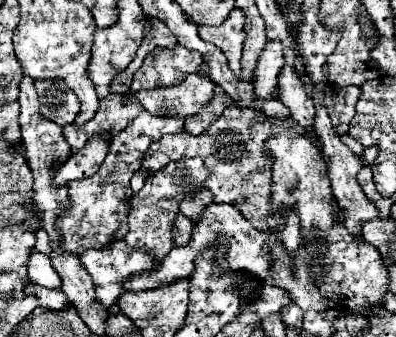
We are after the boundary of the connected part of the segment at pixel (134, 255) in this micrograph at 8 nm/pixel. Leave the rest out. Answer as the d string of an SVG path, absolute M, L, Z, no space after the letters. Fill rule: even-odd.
M115 240L109 248L103 248L103 250L85 250L85 254L79 256L81 262L83 262L83 268L91 274L93 282L95 282L95 294L97 294L97 302L103 304L105 308L111 308L117 300L119 300L119 294L123 294L123 282L137 274L137 272L147 272L147 270L153 270L155 268L155 262L149 254L141 252L141 250L131 250L125 240Z

